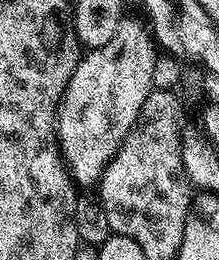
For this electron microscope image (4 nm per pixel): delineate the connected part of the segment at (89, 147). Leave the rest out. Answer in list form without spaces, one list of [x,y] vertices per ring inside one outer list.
[[[123,17],[120,28],[116,28],[116,36],[108,40],[100,48],[83,53],[78,59],[78,67],[72,72],[72,80],[68,80],[68,88],[58,105],[56,133],[58,148],[62,151],[62,161],[66,163],[71,178],[79,187],[97,187],[102,181],[102,173],[106,165],[116,156],[128,132],[136,124],[140,112],[144,108],[144,100],[148,100],[153,84],[153,68],[158,60],[156,43],[145,21]]]

